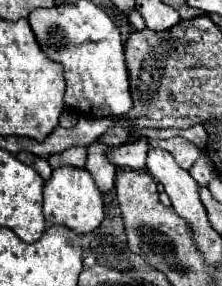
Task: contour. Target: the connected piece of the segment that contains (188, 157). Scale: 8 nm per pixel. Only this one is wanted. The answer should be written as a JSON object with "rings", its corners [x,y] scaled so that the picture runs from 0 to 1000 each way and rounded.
{"rings":[[[829,479],[667,486],[667,500],[676,500],[685,521],[757,528],[820,591],[856,591],[856,584],[883,570],[883,556],[901,549],[901,521],[892,521],[865,493],[847,493],[847,486],[829,486]]]}

